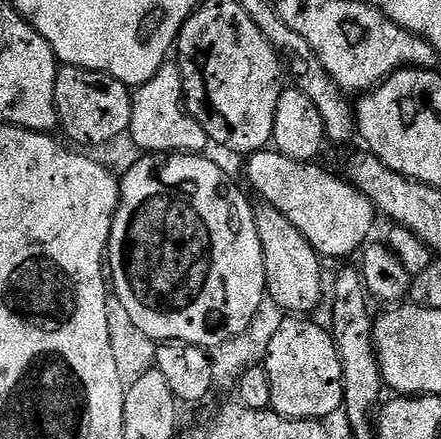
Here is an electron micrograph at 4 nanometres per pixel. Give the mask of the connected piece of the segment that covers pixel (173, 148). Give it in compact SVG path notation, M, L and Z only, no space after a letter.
M175 61L165 62L157 74L144 86L135 87L132 95L132 115L128 134L140 152L154 154L204 154L210 139L188 113L184 104L184 85L179 65Z

